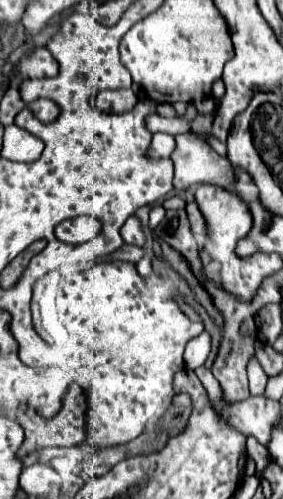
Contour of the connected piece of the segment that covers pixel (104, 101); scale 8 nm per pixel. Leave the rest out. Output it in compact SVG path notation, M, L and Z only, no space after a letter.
M131 88L127 90L103 90L95 98L95 106L103 112L123 114L129 112L137 104L137 96Z

